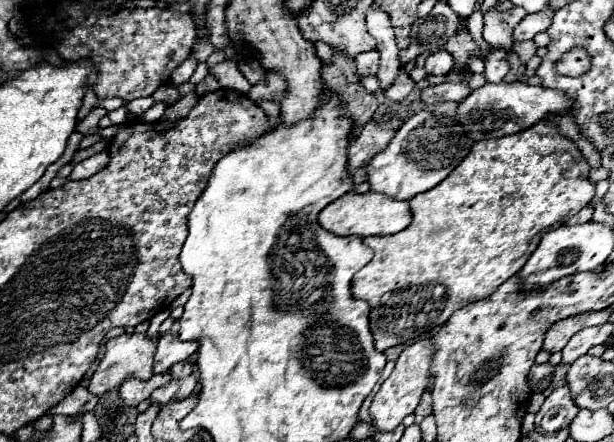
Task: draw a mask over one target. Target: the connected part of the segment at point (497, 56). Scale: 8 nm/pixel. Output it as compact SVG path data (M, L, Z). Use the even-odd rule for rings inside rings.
M486 50L486 70L484 76L488 82L502 82L504 76L510 70L510 64L506 60L504 52L494 52L494 50Z

